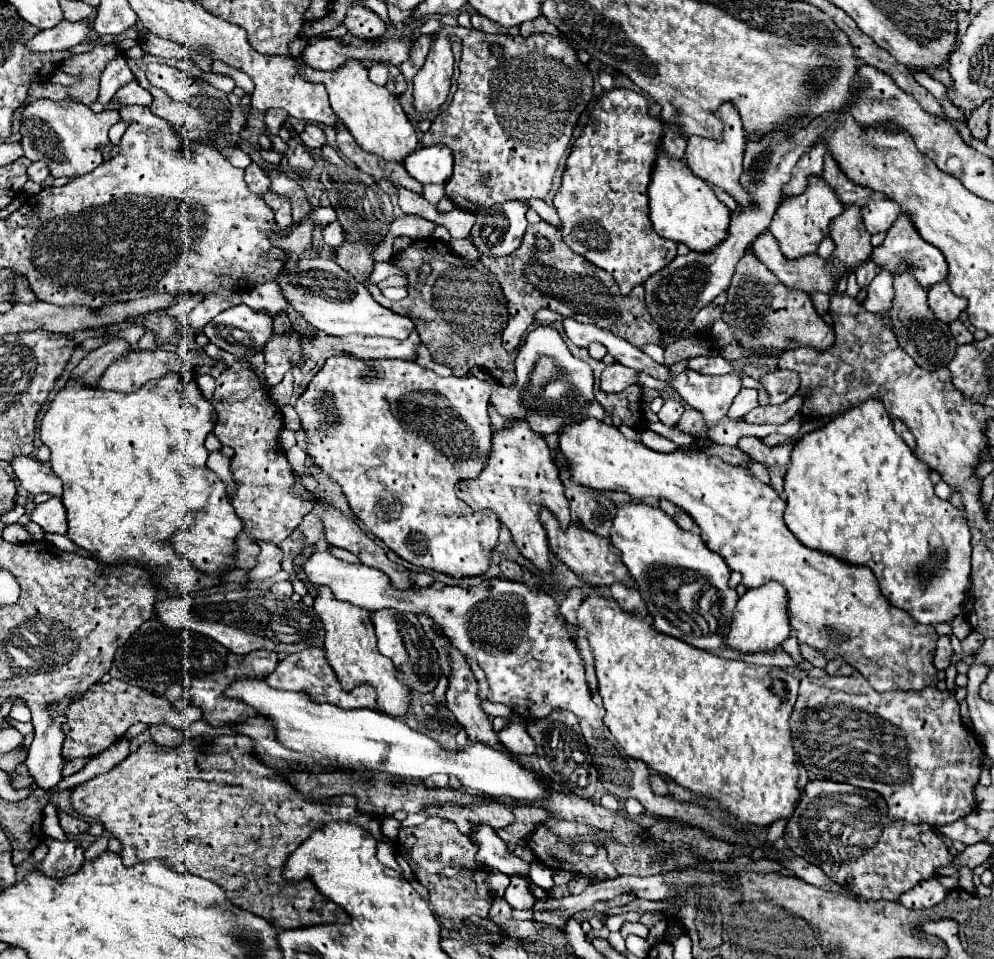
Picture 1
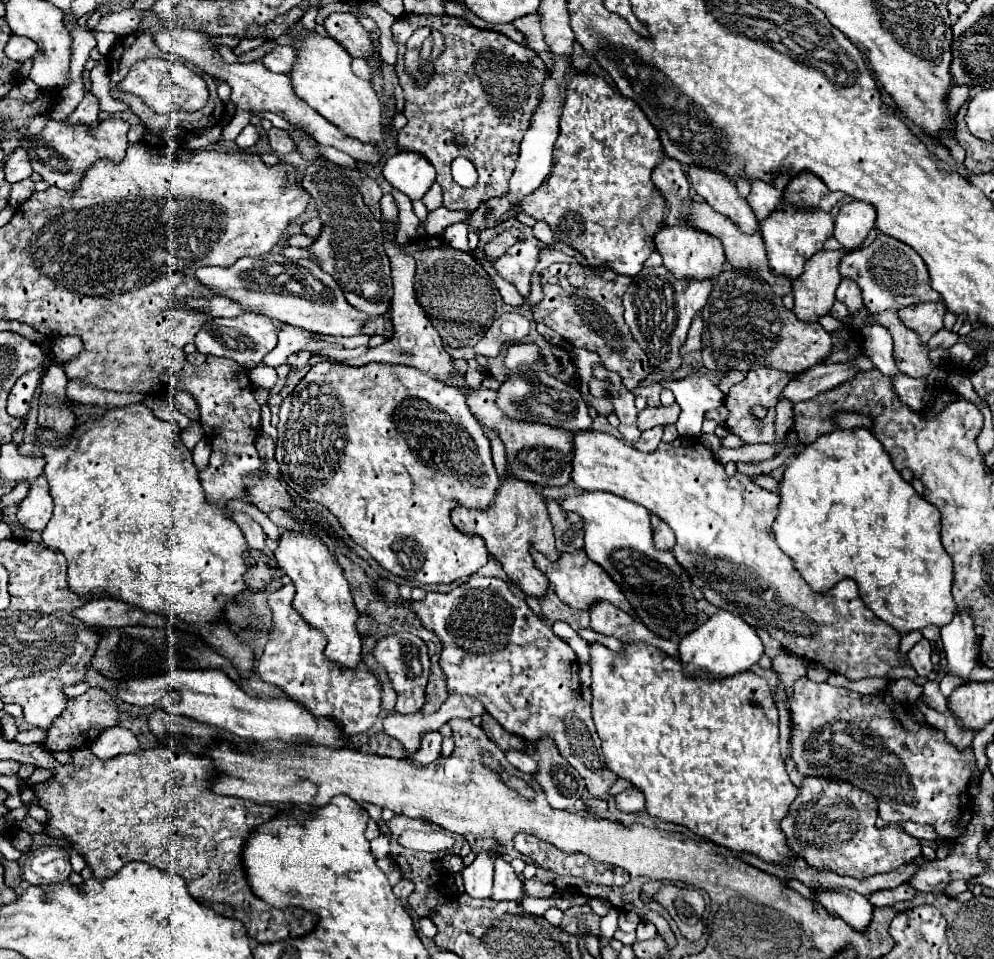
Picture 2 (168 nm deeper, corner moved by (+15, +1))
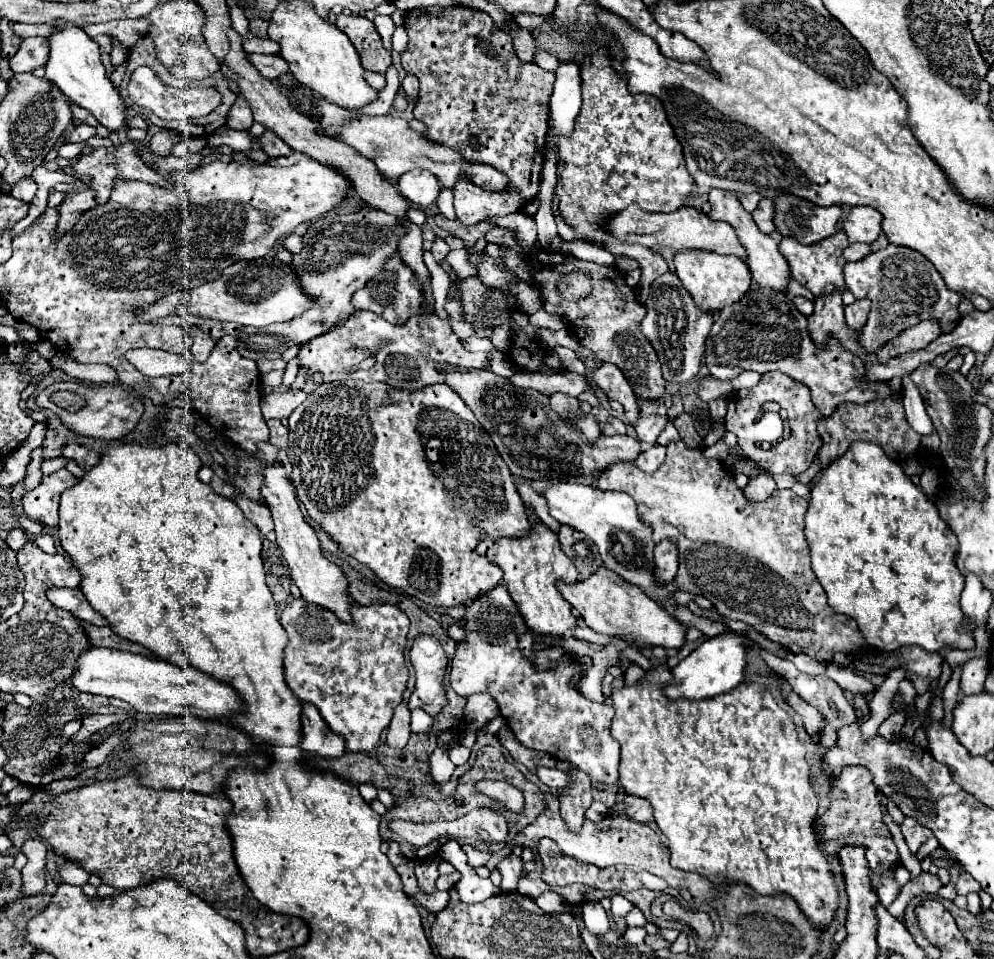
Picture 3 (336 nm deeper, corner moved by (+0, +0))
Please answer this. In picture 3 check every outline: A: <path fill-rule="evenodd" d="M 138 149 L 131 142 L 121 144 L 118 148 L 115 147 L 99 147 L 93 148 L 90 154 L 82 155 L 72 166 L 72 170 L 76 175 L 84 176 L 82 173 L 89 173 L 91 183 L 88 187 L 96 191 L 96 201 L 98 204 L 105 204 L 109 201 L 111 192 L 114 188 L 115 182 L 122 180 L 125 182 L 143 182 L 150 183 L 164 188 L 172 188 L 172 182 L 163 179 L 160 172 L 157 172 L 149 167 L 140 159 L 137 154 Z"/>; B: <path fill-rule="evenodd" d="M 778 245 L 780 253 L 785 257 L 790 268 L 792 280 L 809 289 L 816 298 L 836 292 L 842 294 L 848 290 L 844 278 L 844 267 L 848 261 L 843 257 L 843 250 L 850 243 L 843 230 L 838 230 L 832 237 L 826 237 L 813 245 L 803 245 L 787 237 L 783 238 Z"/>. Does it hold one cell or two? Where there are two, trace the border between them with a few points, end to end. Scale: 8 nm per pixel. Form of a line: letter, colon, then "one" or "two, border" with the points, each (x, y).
A: one
B: one

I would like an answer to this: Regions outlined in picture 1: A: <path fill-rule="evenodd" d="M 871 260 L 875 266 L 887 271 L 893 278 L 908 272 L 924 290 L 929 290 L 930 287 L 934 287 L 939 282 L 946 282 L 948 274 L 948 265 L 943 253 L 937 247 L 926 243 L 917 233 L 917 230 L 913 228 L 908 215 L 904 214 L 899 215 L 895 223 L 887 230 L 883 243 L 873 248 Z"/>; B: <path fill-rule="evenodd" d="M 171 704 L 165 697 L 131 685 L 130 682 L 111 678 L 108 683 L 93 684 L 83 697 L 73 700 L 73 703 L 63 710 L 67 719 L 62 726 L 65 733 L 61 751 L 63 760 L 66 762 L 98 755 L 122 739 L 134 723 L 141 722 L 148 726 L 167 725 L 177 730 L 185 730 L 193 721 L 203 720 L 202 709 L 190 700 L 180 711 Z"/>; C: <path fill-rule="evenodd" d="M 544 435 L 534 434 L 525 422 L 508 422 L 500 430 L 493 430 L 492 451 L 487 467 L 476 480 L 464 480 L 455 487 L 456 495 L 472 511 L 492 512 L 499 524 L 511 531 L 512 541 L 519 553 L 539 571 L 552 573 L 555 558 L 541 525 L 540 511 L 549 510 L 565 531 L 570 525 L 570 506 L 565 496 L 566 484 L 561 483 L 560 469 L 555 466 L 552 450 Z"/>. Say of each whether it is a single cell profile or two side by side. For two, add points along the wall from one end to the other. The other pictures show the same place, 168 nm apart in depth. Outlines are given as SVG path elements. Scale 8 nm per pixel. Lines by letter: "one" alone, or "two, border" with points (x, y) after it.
A: one
B: one
C: one

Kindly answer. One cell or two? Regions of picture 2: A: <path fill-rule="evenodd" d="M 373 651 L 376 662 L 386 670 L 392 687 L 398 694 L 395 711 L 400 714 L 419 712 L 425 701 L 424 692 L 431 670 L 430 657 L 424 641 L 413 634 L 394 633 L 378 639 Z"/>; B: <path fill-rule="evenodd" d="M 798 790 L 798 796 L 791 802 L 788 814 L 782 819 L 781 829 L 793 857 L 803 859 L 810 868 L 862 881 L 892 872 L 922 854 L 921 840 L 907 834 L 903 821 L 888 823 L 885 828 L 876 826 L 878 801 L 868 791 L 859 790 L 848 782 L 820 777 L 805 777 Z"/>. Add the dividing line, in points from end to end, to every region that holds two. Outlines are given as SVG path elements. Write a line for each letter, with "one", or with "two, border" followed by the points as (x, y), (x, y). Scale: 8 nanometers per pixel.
A: one
B: one

